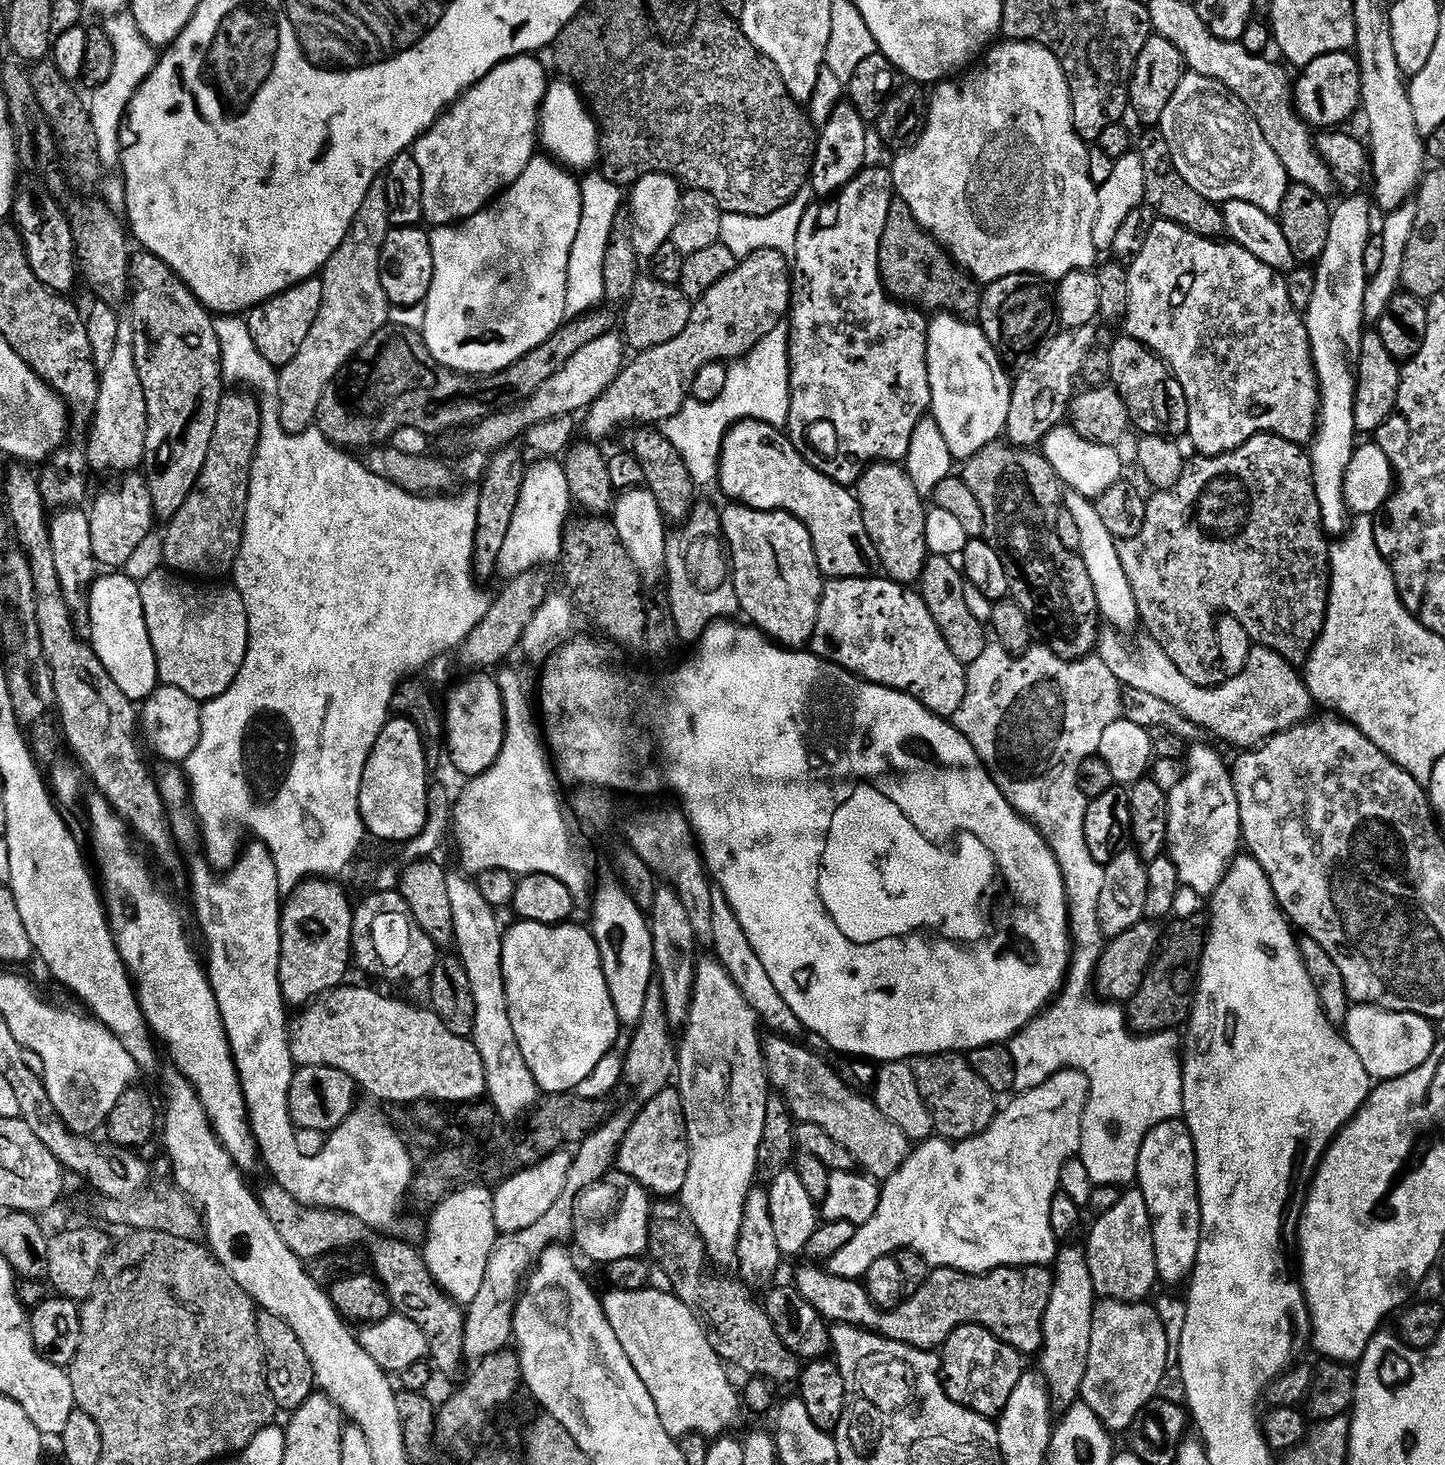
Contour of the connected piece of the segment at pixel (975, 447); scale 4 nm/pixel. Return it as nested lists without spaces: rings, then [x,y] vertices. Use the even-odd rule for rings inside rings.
[[[940,314],[928,326],[928,377],[932,391],[931,416],[938,422],[950,446],[953,461],[969,460],[978,450],[988,444],[995,444],[1005,435],[1010,414],[1010,398],[1013,381],[1008,380],[1005,361],[996,353],[996,348],[988,339],[979,323],[959,320],[956,314]]]

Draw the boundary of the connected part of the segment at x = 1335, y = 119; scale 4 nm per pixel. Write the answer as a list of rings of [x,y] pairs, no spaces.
[[[1351,51],[1322,54],[1322,58],[1314,58],[1299,73],[1300,81],[1294,84],[1294,103],[1296,111],[1306,124],[1316,130],[1336,130],[1352,115],[1362,108],[1361,94],[1363,90],[1360,77],[1359,59]]]

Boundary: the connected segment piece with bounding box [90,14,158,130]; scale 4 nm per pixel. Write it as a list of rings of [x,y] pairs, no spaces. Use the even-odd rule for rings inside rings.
[[[121,14],[107,21],[108,36],[112,39],[112,52],[116,61],[112,64],[112,73],[108,81],[90,97],[90,109],[94,126],[97,130],[116,128],[125,123],[128,108],[136,97],[136,92],[144,85],[147,78],[156,69],[158,59],[157,49],[144,37],[142,30],[136,24],[131,14]]]

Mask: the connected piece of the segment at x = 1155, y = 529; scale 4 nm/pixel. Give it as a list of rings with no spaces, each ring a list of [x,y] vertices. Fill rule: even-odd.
[[[1261,434],[1250,438],[1241,448],[1235,448],[1233,452],[1225,452],[1222,456],[1210,456],[1196,458],[1196,461],[1185,463],[1184,473],[1174,486],[1169,489],[1153,491],[1147,497],[1146,518],[1142,530],[1129,540],[1119,541],[1122,566],[1126,570],[1126,578],[1130,578],[1130,586],[1134,590],[1134,598],[1137,599],[1138,610],[1143,627],[1148,627],[1147,635],[1162,646],[1162,650],[1186,674],[1186,678],[1195,685],[1203,688],[1213,688],[1223,684],[1226,675],[1223,662],[1219,656],[1219,646],[1216,641],[1216,613],[1213,608],[1220,608],[1228,612],[1234,612],[1236,608],[1246,608],[1244,623],[1253,640],[1253,643],[1265,648],[1274,649],[1280,656],[1286,658],[1294,666],[1302,666],[1307,663],[1308,656],[1316,644],[1325,624],[1325,615],[1328,613],[1329,586],[1331,584],[1331,549],[1325,542],[1326,533],[1322,514],[1318,506],[1318,494],[1314,490],[1312,481],[1312,457],[1301,445],[1290,442],[1281,436]]]

